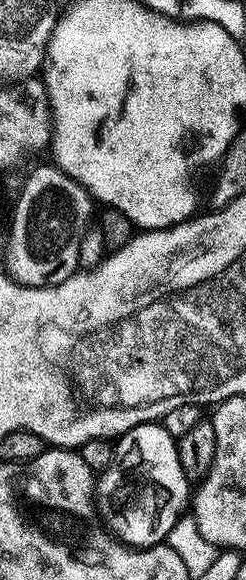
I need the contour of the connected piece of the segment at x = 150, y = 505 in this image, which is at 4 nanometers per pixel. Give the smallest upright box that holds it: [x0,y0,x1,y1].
[96,422,192,548]

